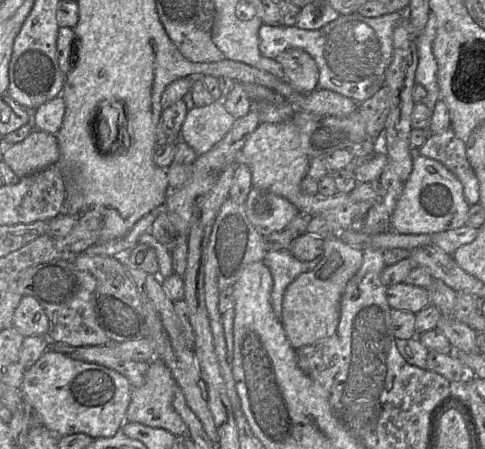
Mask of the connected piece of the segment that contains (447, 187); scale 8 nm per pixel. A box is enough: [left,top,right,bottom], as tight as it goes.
[390,150,469,235]

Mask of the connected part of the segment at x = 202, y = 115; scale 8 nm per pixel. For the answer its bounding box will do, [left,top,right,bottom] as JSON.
[180,101,235,156]

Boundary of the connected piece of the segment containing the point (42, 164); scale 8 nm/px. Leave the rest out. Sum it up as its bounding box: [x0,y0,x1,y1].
[3,128,60,178]

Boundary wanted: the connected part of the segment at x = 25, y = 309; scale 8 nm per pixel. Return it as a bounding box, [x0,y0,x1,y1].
[13,295,49,337]

